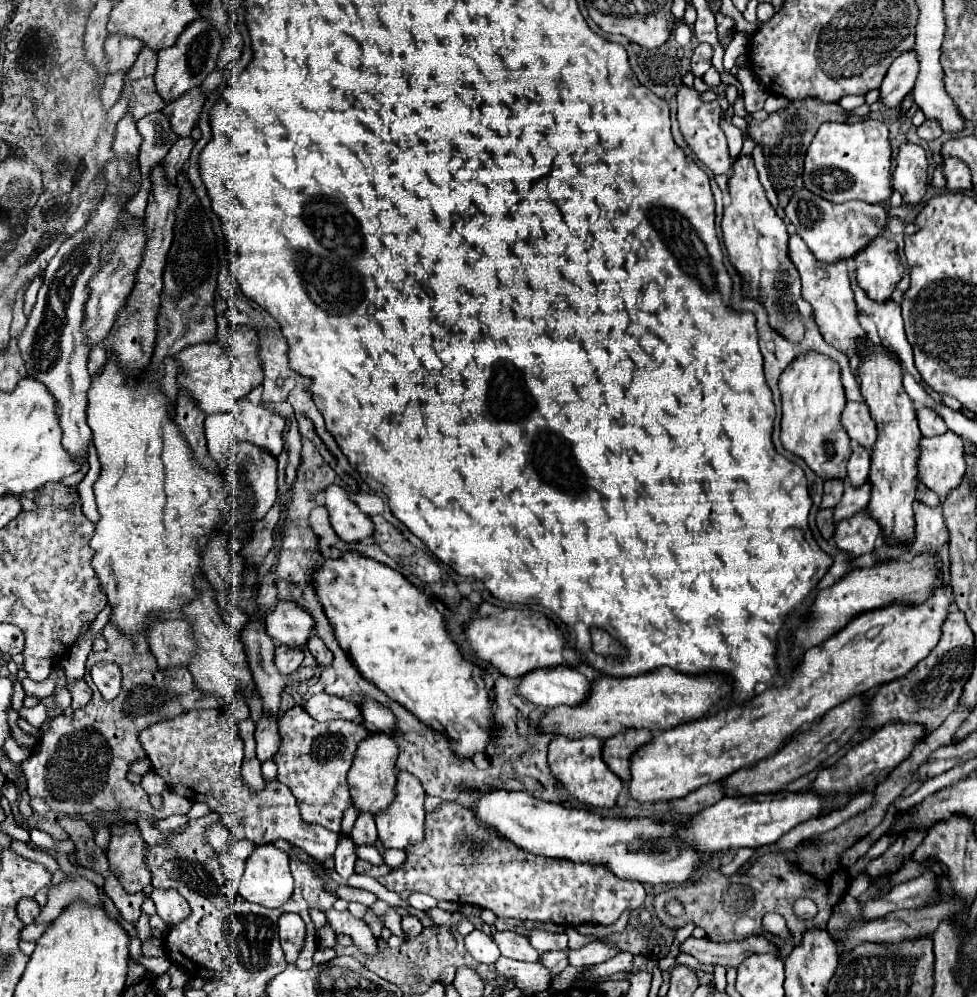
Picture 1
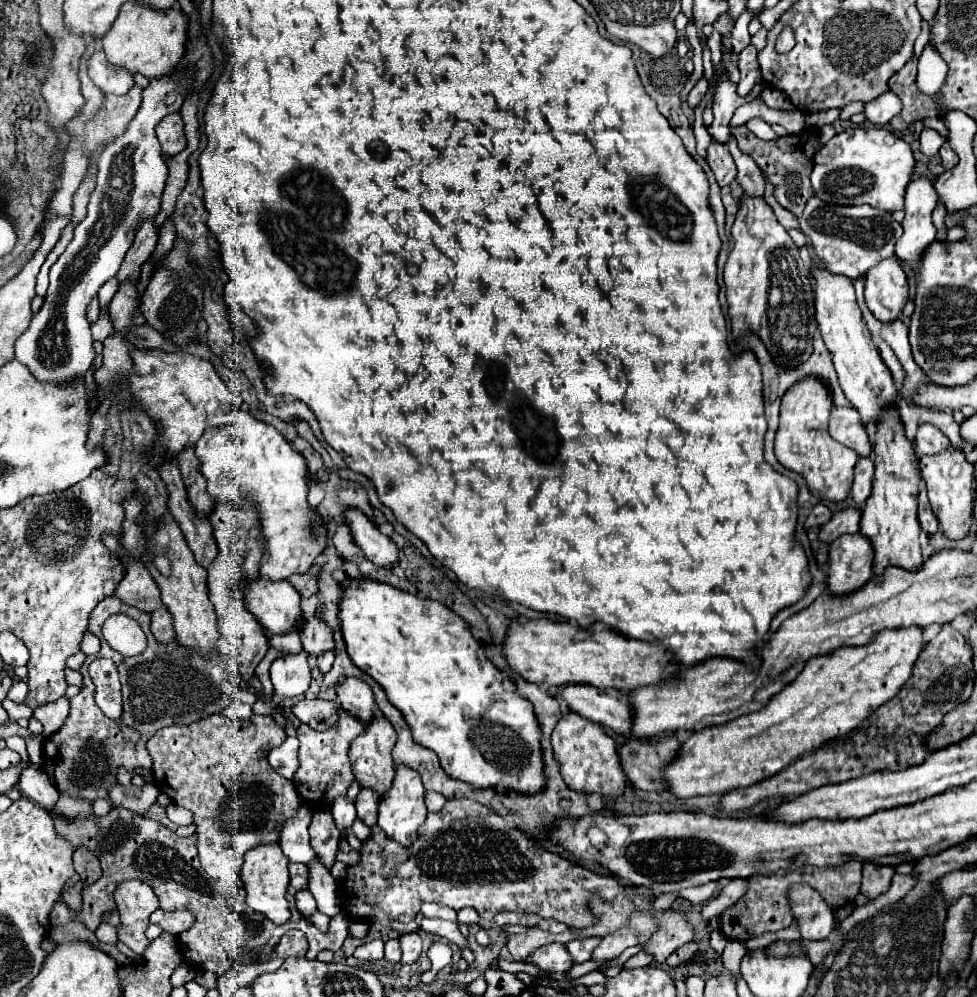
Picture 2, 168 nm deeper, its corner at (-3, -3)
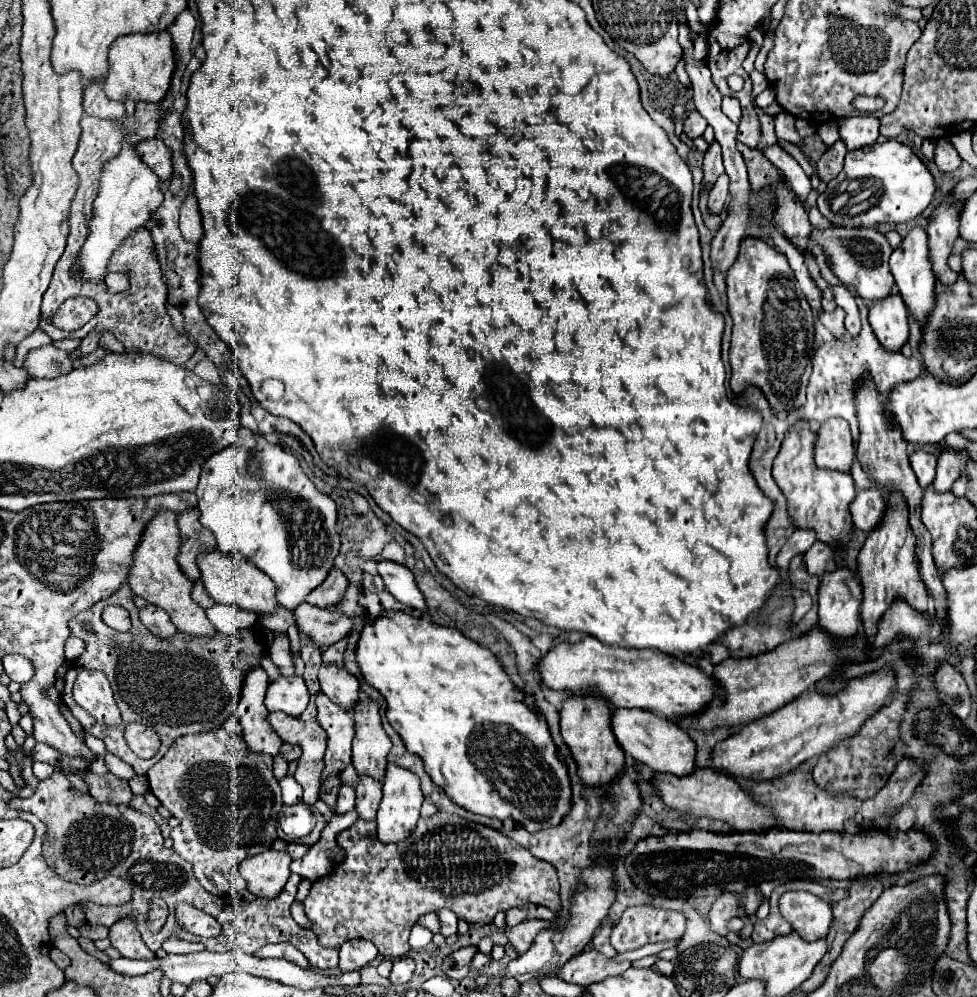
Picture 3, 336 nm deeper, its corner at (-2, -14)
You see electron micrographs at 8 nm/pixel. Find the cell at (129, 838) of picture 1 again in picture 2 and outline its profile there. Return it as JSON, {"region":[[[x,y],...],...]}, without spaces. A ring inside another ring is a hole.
{"region":[[[140,879],[118,883],[114,899],[118,915],[122,919],[122,927],[118,927],[118,937],[134,953],[142,955],[150,945],[150,939],[144,935],[144,931],[148,927],[150,913],[158,909],[158,899],[152,887]]]}

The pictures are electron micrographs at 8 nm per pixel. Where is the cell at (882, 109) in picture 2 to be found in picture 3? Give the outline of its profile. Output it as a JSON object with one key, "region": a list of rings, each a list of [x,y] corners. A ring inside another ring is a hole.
{"region":[[[853,116],[837,124],[841,142],[845,142],[847,150],[865,148],[869,144],[875,144],[879,138],[879,120],[875,116]]]}

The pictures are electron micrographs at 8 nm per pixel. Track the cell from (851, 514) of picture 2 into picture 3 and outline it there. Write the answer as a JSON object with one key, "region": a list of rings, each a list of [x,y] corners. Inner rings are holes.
{"region":[[[815,542],[809,548],[809,552],[803,554],[803,562],[805,562],[807,572],[811,572],[817,578],[821,578],[825,572],[833,572],[835,570],[833,550],[831,550],[831,546],[827,546],[823,542]]]}

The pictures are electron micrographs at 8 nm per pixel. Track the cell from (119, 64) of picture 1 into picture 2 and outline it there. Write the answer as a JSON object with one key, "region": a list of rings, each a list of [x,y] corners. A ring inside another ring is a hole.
{"region":[[[98,49],[88,61],[90,79],[108,95],[124,95],[134,85],[134,75],[126,69],[116,69],[116,65],[108,65],[104,51]]]}

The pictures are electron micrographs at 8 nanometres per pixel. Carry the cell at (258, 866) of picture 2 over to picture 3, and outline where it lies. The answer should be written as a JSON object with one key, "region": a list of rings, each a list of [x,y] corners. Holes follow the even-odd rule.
{"region":[[[269,848],[259,856],[243,860],[241,874],[247,880],[249,892],[259,898],[275,898],[289,880],[291,856],[283,850]]]}

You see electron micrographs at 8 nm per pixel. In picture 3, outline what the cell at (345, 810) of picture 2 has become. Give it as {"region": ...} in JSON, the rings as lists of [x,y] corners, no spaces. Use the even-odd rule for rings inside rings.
{"region":[[[343,784],[337,798],[337,814],[345,814],[355,806],[355,788],[349,784]]]}

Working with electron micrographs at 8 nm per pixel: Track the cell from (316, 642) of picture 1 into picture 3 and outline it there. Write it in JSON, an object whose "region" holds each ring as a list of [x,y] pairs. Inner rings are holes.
{"region":[[[301,604],[293,612],[297,616],[297,628],[311,636],[311,640],[319,646],[335,644],[353,628],[353,620],[339,610],[323,610],[311,604]]]}

